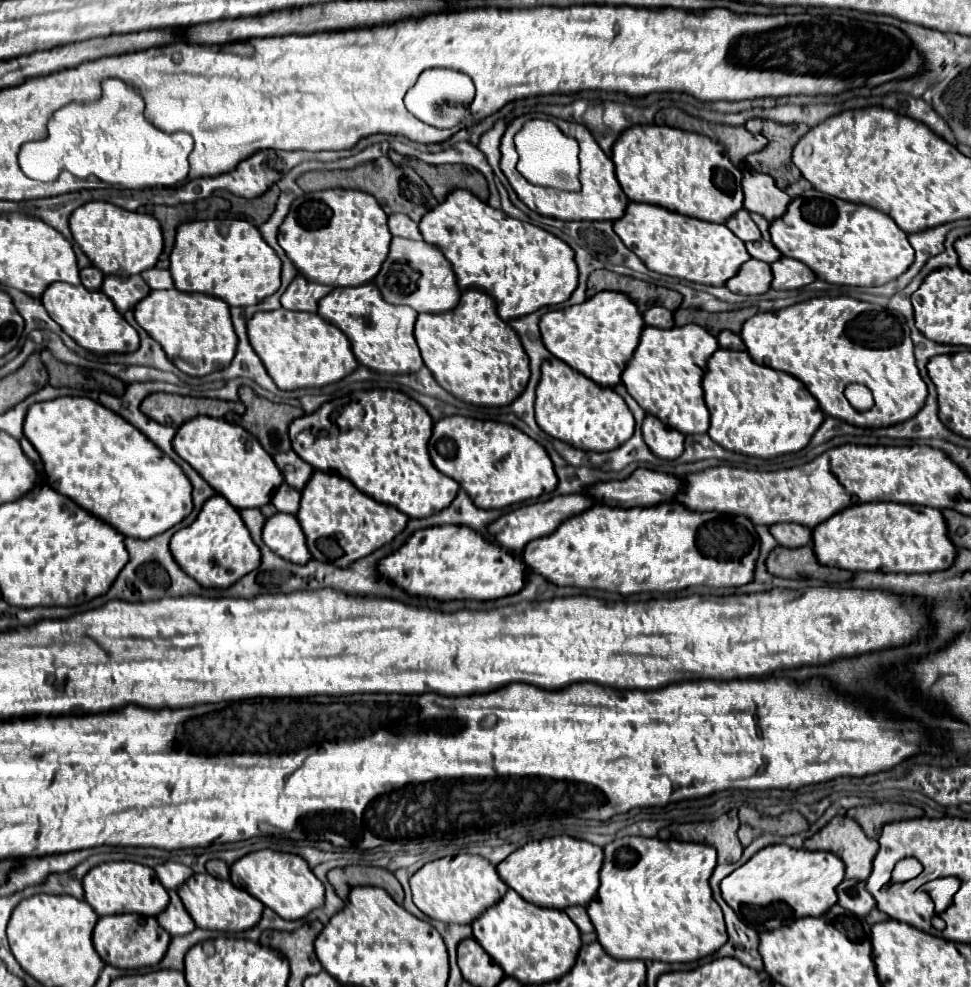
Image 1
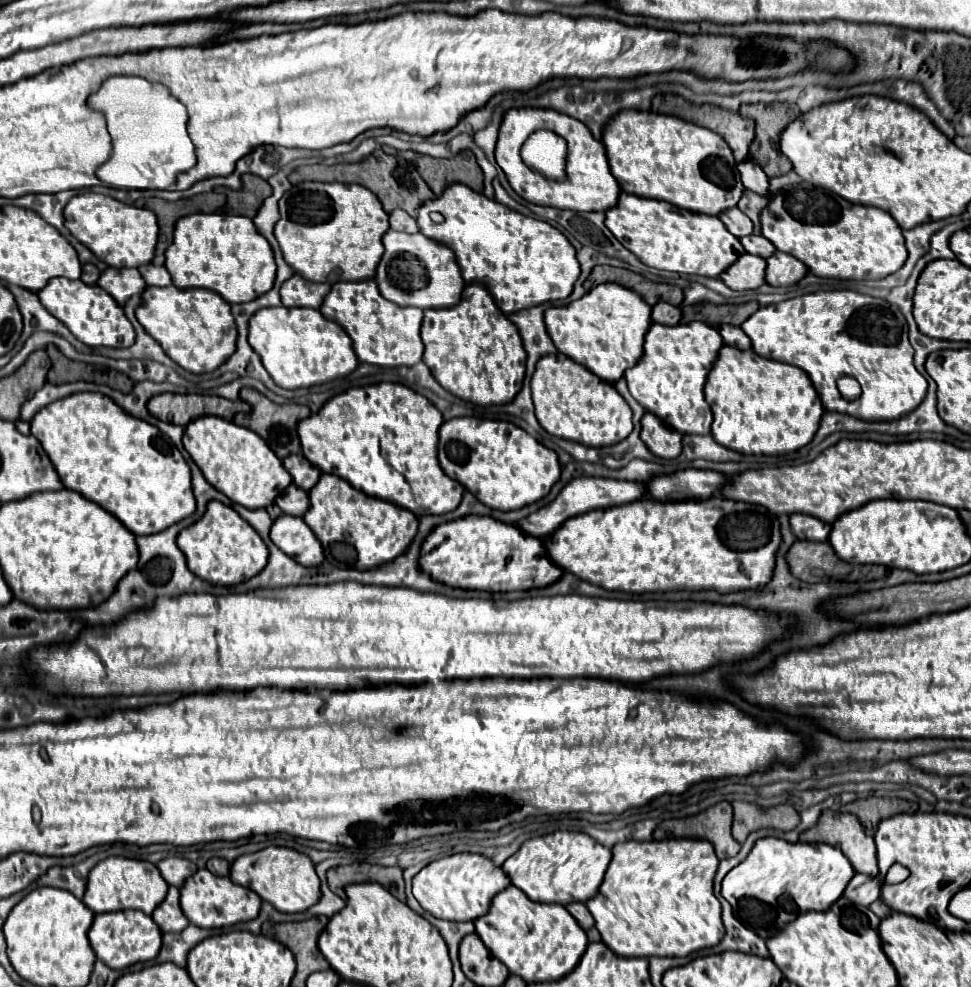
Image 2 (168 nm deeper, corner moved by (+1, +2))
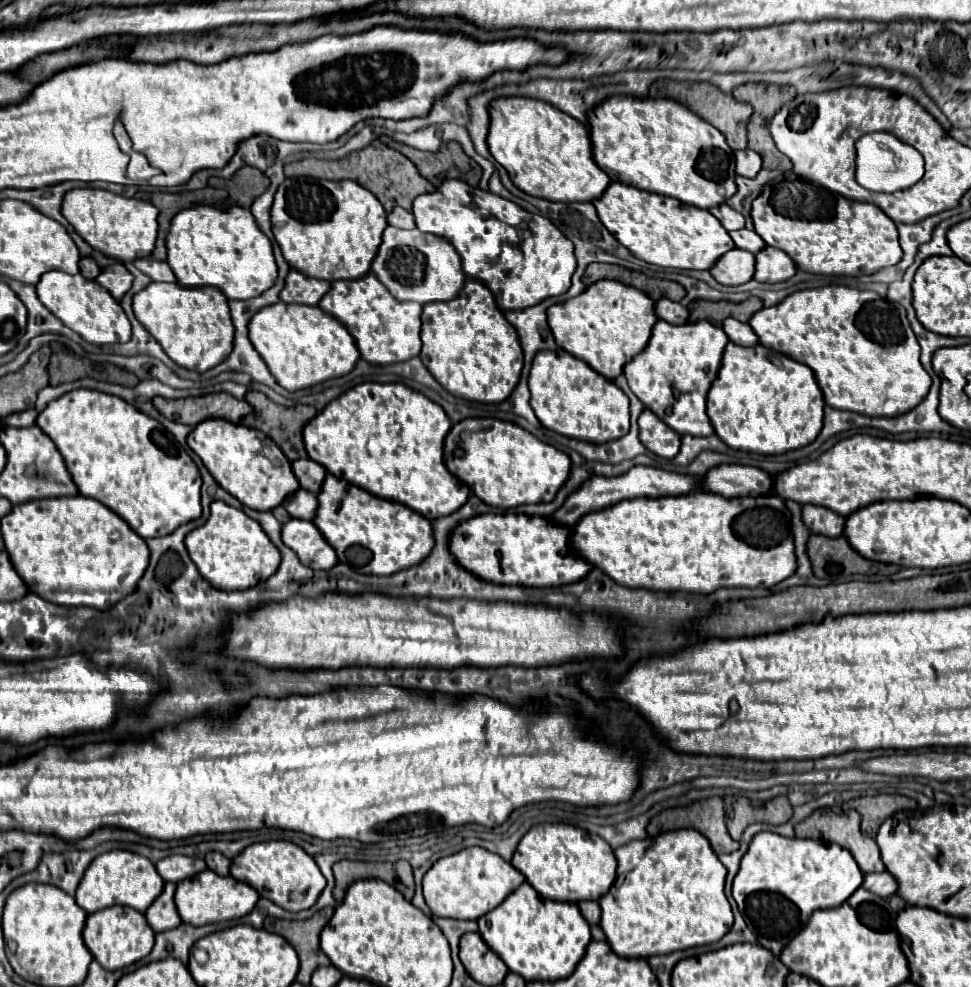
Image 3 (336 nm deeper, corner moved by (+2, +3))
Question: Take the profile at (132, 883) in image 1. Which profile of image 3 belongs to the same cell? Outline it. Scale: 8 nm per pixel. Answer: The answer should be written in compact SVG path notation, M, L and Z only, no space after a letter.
M110 850L94 858L92 864L86 868L84 878L80 880L76 892L76 902L88 914L96 910L104 910L114 904L122 904L138 912L146 912L146 908L158 898L162 888L164 888L164 880L160 878L160 874L156 872L154 864L148 858L128 850Z

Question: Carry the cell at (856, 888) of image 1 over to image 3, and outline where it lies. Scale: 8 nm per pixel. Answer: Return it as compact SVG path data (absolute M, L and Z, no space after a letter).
M874 872L874 874L864 874L862 888L872 890L878 896L892 896L898 890L898 882L888 872Z

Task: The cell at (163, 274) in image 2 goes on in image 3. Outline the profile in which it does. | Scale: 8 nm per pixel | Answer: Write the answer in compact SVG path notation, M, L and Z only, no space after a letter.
M138 258L134 262L134 266L144 272L146 276L150 276L154 282L176 282L168 262L158 262L154 258Z

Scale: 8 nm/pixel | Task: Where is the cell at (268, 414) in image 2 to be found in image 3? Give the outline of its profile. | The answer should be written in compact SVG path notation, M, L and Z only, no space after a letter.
M254 390L246 394L246 402L250 402L250 406L254 408L254 416L258 422L254 428L270 436L288 460L300 460L308 456L302 442L302 430L306 422L316 416L314 406L300 404L294 408L284 408L272 402L266 394Z

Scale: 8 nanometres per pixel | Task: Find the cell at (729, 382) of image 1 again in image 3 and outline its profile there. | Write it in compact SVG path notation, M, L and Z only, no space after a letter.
M728 342L722 368L708 392L708 418L714 432L734 450L784 454L816 440L822 430L824 396L814 372L762 344L742 348Z

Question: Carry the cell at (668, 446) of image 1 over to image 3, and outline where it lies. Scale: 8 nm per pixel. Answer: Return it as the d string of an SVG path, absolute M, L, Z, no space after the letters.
M644 410L638 418L640 442L654 454L662 458L674 458L680 450L680 434L670 430L656 414Z

